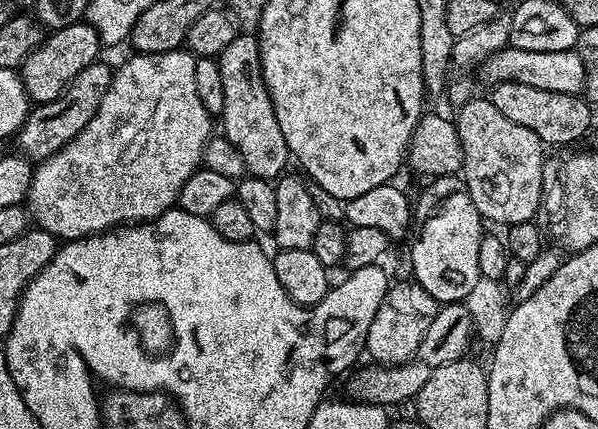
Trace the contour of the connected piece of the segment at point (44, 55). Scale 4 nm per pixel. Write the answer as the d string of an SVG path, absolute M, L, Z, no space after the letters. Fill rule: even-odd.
M87 20L70 24L70 28L51 31L18 70L20 77L24 79L29 99L36 104L58 100L68 91L73 80L101 57L100 50L102 51L100 36Z

